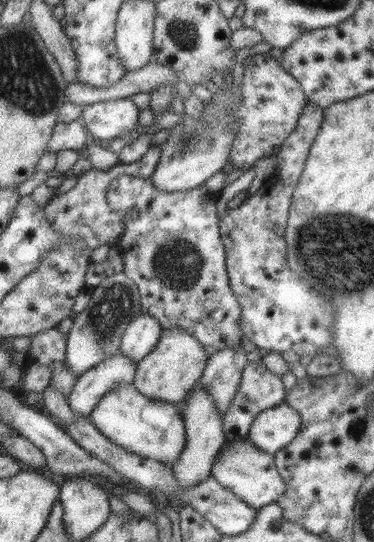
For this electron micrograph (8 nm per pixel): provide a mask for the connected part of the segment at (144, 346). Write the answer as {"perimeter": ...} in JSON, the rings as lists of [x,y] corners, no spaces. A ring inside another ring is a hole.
{"perimeter":[[[140,313],[131,320],[120,340],[120,353],[133,362],[149,354],[161,336],[162,328],[157,320]]]}

